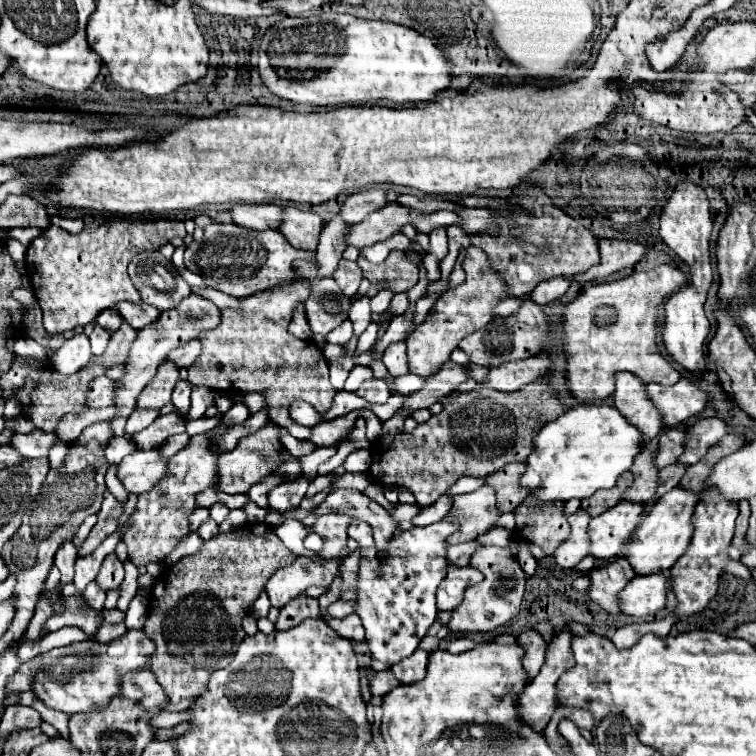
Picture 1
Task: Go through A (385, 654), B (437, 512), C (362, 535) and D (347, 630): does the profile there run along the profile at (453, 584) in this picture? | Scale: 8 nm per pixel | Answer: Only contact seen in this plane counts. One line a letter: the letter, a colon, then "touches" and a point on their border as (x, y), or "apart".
A: touches (438, 586)
B: apart
C: apart
D: apart

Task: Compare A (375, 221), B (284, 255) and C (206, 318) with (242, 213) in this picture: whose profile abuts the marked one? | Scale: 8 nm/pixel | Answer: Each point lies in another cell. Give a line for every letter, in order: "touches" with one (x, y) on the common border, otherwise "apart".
A: apart
B: touches (252, 229)
C: apart

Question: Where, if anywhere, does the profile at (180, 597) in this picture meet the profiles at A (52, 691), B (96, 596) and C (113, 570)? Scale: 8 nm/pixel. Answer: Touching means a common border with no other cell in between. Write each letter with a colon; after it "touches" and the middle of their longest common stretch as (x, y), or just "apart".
A: touches (152, 641)
B: apart
C: apart

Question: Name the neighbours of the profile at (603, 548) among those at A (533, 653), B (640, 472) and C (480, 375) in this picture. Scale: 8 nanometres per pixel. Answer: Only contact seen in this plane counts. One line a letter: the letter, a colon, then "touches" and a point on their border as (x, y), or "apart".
A: apart
B: touches (634, 503)
C: apart

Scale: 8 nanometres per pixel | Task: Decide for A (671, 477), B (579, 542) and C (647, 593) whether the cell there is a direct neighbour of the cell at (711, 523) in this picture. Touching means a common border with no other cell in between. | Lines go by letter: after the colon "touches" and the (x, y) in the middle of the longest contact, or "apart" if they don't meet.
A: apart
B: apart
C: touches (650, 618)

